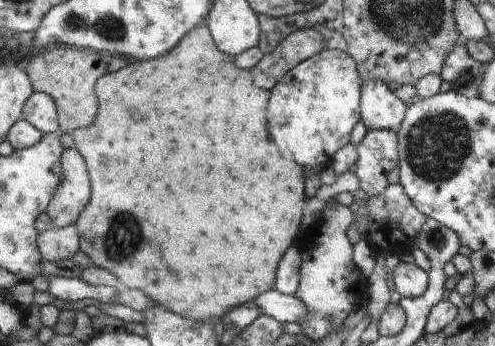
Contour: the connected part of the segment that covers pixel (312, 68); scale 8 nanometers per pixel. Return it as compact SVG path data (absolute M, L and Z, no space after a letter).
M325 49L307 61L300 62L291 72L281 77L279 84L270 91L269 130L273 130L273 138L277 138L277 146L281 146L281 154L285 158L293 158L293 162L301 166L317 168L333 160L333 154L349 142L349 132L359 122L359 88L361 76L357 74L356 59L346 51Z

